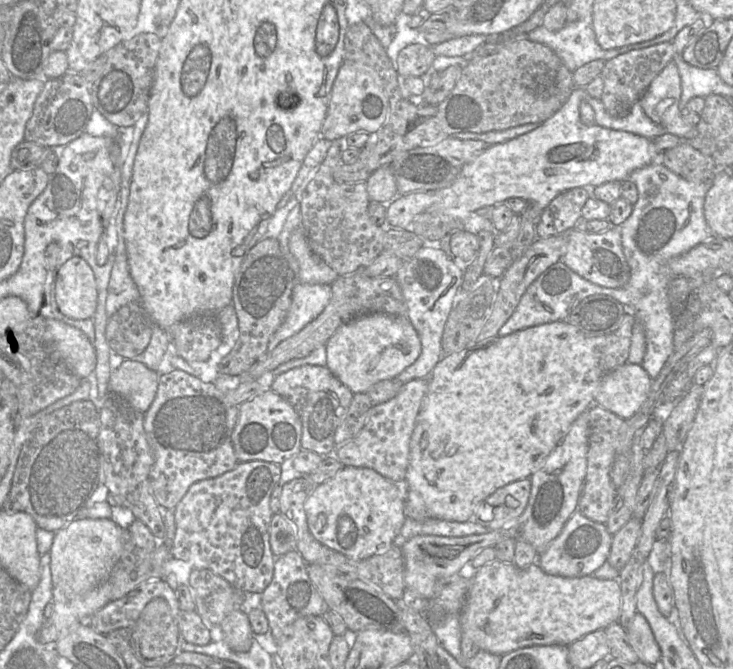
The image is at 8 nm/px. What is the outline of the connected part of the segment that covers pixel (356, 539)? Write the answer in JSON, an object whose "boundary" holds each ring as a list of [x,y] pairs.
{"boundary":[[[345,465],[333,477],[318,484],[304,503],[311,534],[322,544],[354,560],[383,553],[393,544],[406,519],[404,504],[407,483],[390,480],[372,468]]]}

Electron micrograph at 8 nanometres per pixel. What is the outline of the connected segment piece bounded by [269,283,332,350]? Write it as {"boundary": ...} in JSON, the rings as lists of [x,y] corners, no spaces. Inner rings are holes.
{"boundary":[[[297,283],[285,320],[271,337],[269,350],[299,333],[325,309],[332,294],[331,285]]]}

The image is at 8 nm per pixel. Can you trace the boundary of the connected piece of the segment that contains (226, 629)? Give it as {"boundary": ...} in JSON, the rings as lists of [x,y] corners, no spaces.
{"boundary":[[[241,609],[230,612],[219,626],[223,633],[223,640],[233,651],[249,651],[254,632],[248,616]]]}

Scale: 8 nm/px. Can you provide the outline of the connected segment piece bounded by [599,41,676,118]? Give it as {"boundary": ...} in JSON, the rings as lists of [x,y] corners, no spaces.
{"boundary":[[[666,41],[646,48],[633,49],[607,60],[599,75],[604,81],[604,88],[600,99],[605,110],[615,118],[627,116],[634,103],[640,100],[652,80],[675,56],[673,43]]]}

